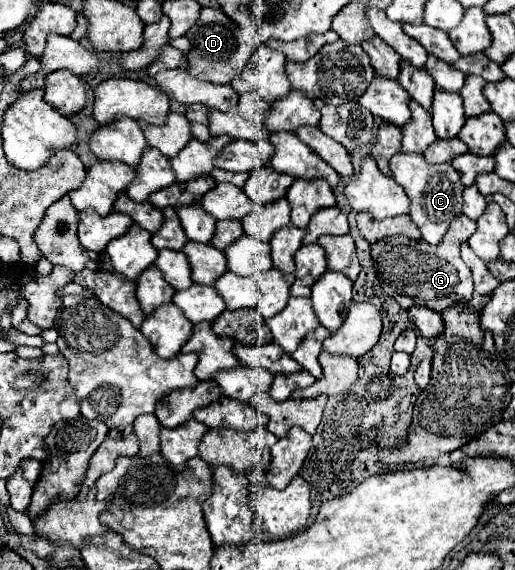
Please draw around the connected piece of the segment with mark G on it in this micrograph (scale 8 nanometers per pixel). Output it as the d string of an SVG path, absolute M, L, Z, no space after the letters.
M460 215L460 217L456 217L456 221L452 221L448 233L444 235L440 245L436 245L436 247L424 243L422 239L414 241L414 239L400 237L400 235L382 239L380 243L374 243L372 245L372 259L374 259L376 275L378 275L380 283L386 287L386 293L392 295L402 309L410 309L412 305L416 305L416 307L434 309L436 313L444 313L444 309L448 309L448 307L452 307L456 303L470 303L472 301L472 291L474 291L472 273L470 273L470 269L466 267L466 263L460 257L460 245L464 241L468 241L468 237L474 231L476 231L476 221L468 219L466 215Z

